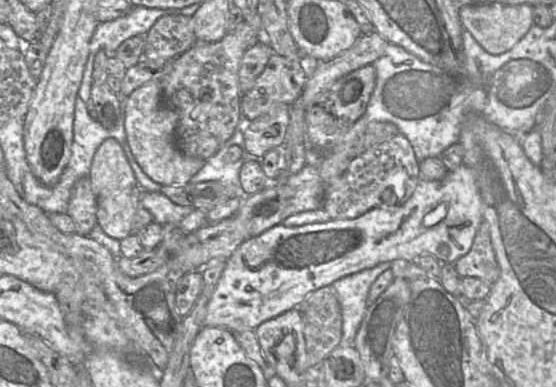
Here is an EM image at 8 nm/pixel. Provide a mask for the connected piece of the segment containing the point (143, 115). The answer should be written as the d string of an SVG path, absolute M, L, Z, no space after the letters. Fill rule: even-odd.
M152 80L128 97L125 111L127 142L142 170L161 185L185 185L204 166L205 160L188 156L175 143L176 112L162 102L162 81Z

